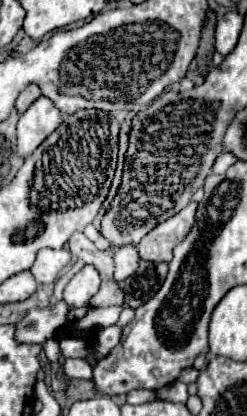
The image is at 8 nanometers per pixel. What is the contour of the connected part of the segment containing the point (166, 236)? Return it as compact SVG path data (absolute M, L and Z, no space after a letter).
M190 202L186 208L182 208L182 212L150 230L136 246L140 258L148 262L170 262L174 246L186 238L188 230L192 228L194 216L196 202Z

